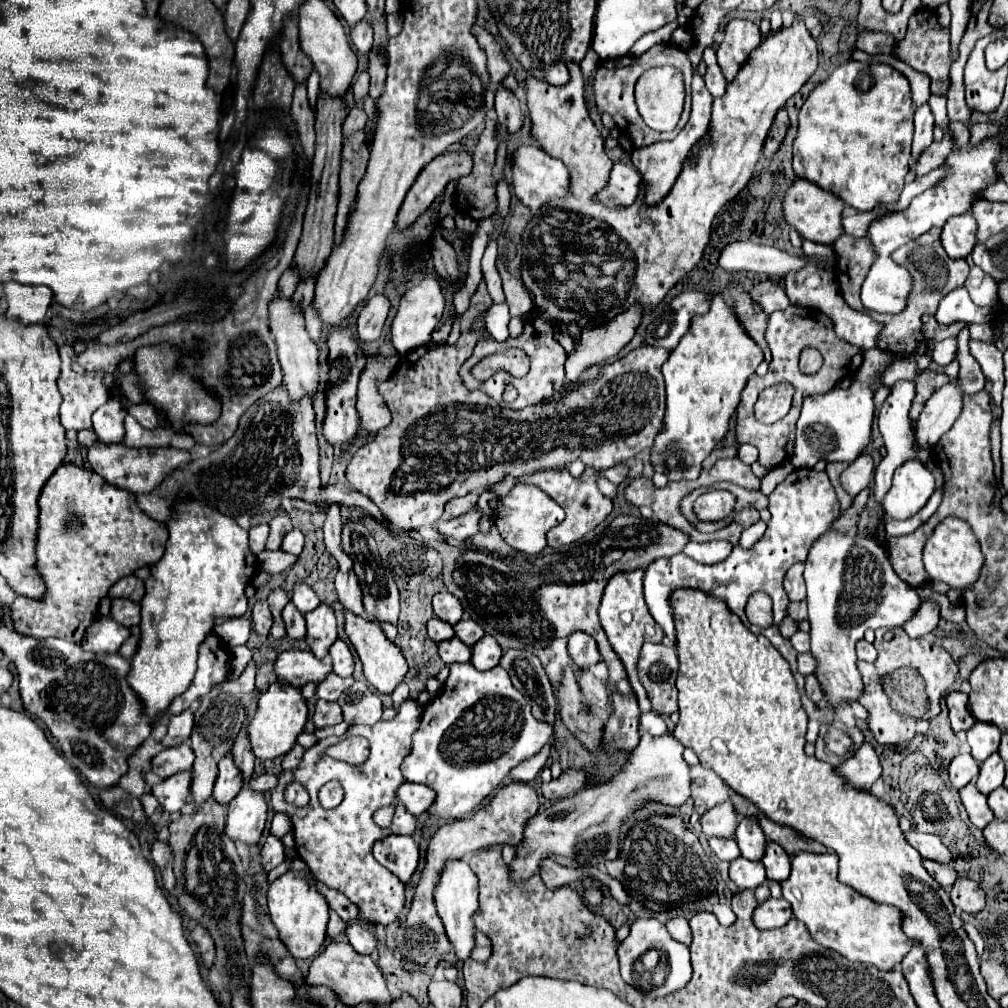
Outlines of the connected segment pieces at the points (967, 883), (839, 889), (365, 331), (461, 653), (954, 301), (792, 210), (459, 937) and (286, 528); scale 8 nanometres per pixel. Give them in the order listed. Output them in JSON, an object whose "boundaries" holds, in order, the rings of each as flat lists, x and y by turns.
{"boundaries":[[[958,878,954,882,950,898,956,908,960,908,962,912,968,912,968,914,978,914,986,904,986,896,984,896,982,888,978,886,978,882,968,880,968,878]],[[798,852,792,856,792,874,786,882,782,882,784,898,768,898,754,912,754,924,760,930,786,926,792,916,806,924,808,932,814,936,818,944,824,948,840,952,844,958,864,964,874,964,878,970,890,972,896,964,902,962,906,952,916,944,902,932,904,912,894,906,878,904,858,892,854,888,842,884,838,880,838,856,834,852,812,854]],[[376,294,374,298,368,298,364,304,360,316,358,316,358,340,360,342,374,342,380,338,382,326,388,316,388,300,384,294]],[[452,638,452,640,446,640,440,644,438,648,440,652,440,658,450,666,454,662,470,662,472,658,472,648,462,644,458,638]],[[958,288,952,290,950,294,946,294,940,304,938,310,934,314,938,324,954,324,954,322,964,322,964,324,972,324,972,322,992,322,994,320,994,310,992,308,980,308,976,306,966,288]],[[794,178,794,182,790,184,790,188,786,190,784,200,782,200,782,210,784,210,786,222,802,238,820,242,820,244,832,244,836,238,842,236,842,206,844,206,844,202,836,194,824,192,816,184,802,180,802,178]],[[450,860,440,876,440,882,436,886,436,908,438,908,438,914,444,922,444,928,446,928,446,936,458,956,458,960,468,960,472,950,474,950,474,920,472,916,476,914,478,910,478,878,476,874,470,870,470,866,464,862,464,860]],[[280,512,278,516,274,516,270,520,270,534,268,534,268,542,266,542,266,550,278,550,282,544,282,538,292,530,292,522,290,516,286,512]]]}

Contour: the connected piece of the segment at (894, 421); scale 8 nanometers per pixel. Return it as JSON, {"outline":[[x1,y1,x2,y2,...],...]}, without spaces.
{"outline":[[900,380,896,382,892,388,890,388,890,394,884,402,884,406,880,408,880,414,878,414,878,428,880,428,880,434,884,438,884,446,888,450,888,454,882,458,882,462,878,464,876,472,874,472,874,484,876,484,876,492,874,492,874,498,876,502,882,500,882,496,890,490,890,484,892,484,892,474,898,466,902,466,904,462,908,460,920,460,920,462,928,462,930,458,930,450,926,448,920,448,916,450,916,436,914,436,914,428,912,428,912,422,910,422,910,404,916,396,916,382,914,380]]}

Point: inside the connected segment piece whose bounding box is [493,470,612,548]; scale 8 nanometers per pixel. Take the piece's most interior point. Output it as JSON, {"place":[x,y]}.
{"place":[585,506]}

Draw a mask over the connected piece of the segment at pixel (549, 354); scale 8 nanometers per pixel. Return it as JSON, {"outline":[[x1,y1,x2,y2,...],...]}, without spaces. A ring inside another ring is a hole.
{"outline":[[524,320,524,322,526,322,526,332,524,332,520,338,516,338,516,340,514,340,514,338,508,338,506,342,480,340,480,344,474,348,474,354,464,362,464,366,462,366,462,370,460,370,460,376,462,376,462,380,464,380,464,384,466,384,468,388,472,388,472,390,474,390,474,388,484,390,484,392,490,394,498,404,504,404,504,402,502,402,504,386,512,384,512,386,518,390,516,400,510,404,512,410,514,410,514,408,520,410,520,408,526,408,526,406,530,406,530,404,536,404,536,402,540,402,540,400,552,396,560,386,564,386,564,362,566,362,566,352,564,352,564,348,554,340,552,324,546,322,546,328,542,330,542,328,538,328,538,326,542,326,544,322,536,322,534,328,528,328,528,320],[498,348,522,348,522,350,528,354,528,358,530,358,530,372,528,372,524,378,512,378,510,374,496,372,492,378,488,378,486,382,480,384,478,380,474,380,474,376,470,374,470,370,472,370,482,358,486,358,486,356,498,352],[468,376,470,376,470,378,468,378]]}

